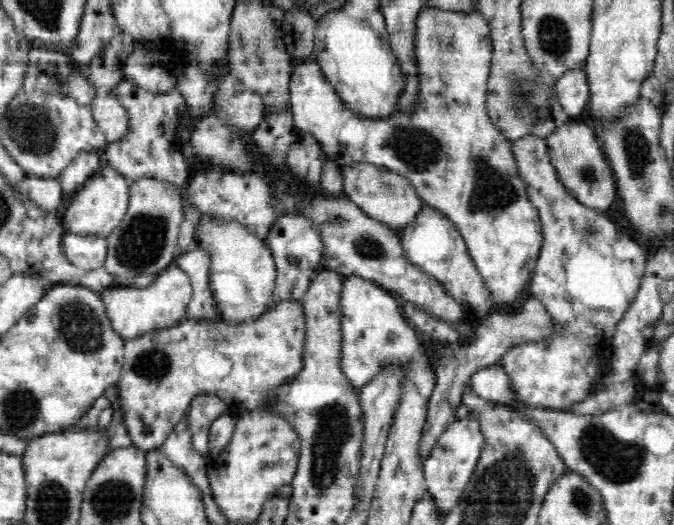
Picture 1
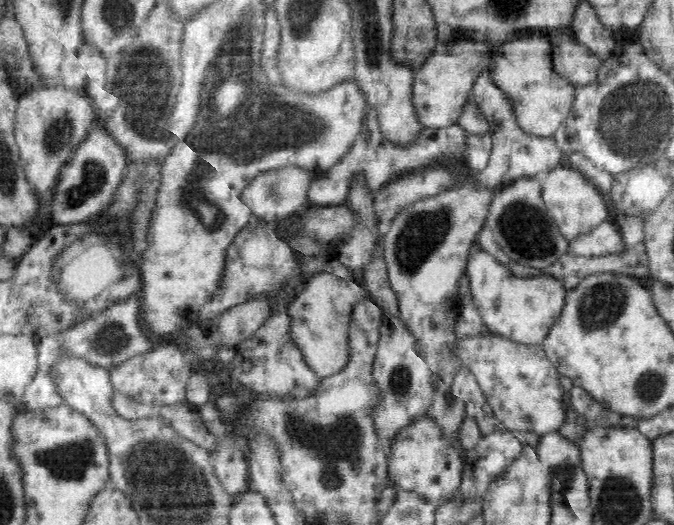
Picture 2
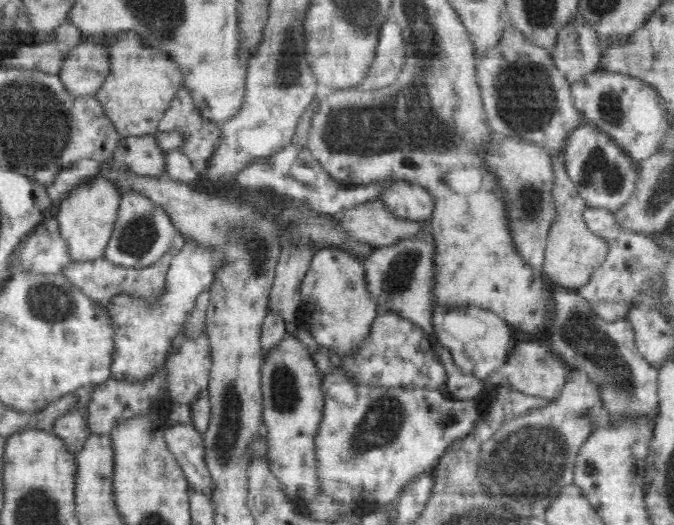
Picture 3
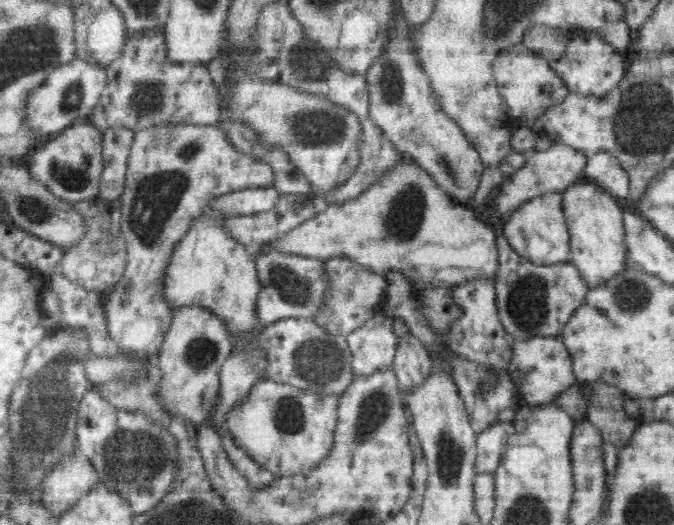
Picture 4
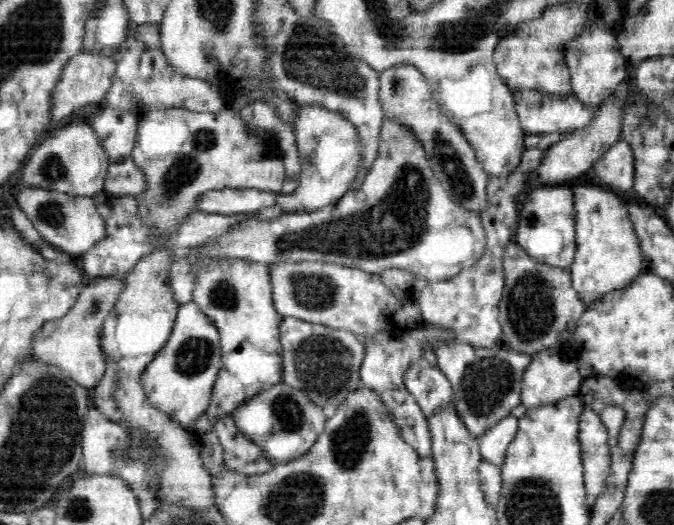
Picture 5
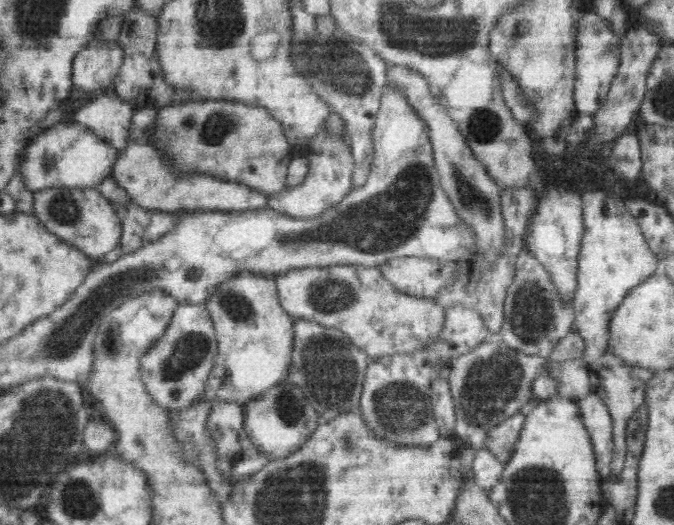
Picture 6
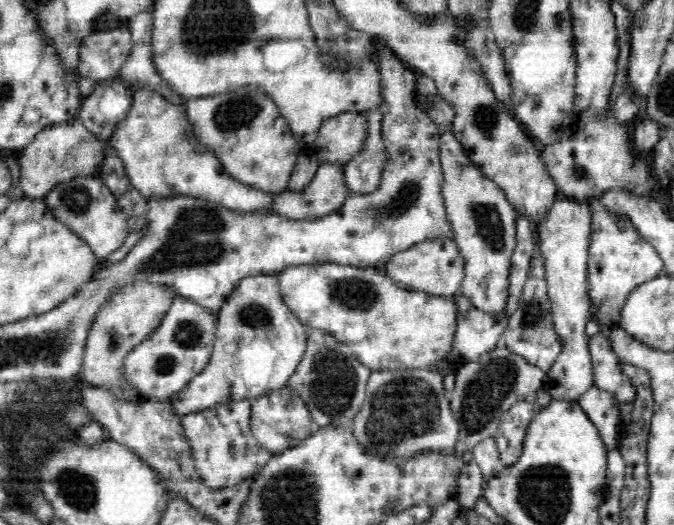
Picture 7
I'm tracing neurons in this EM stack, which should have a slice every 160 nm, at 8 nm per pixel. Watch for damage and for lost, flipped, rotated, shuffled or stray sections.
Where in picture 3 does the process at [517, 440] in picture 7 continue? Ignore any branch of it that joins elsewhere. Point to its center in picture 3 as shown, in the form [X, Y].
[184, 443]

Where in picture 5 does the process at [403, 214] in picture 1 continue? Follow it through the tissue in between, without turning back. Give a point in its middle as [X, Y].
[223, 202]

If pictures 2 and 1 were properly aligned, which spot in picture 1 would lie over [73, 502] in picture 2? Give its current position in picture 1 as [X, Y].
[607, 495]

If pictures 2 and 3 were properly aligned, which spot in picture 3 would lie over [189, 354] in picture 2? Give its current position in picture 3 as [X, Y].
[491, 347]

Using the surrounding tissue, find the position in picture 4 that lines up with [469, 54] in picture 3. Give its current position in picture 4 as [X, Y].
[204, 54]

